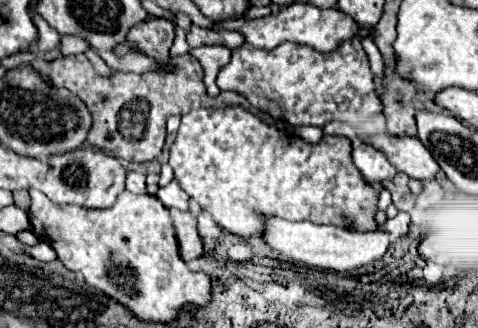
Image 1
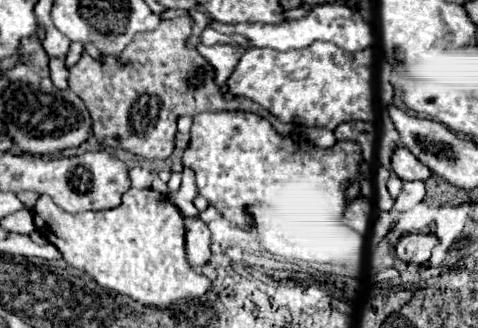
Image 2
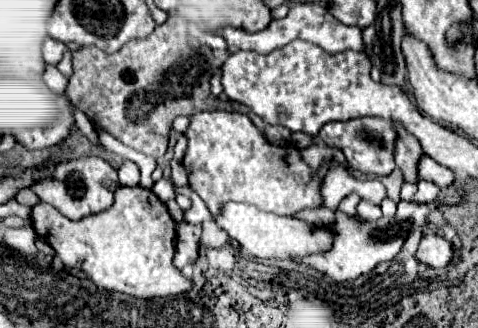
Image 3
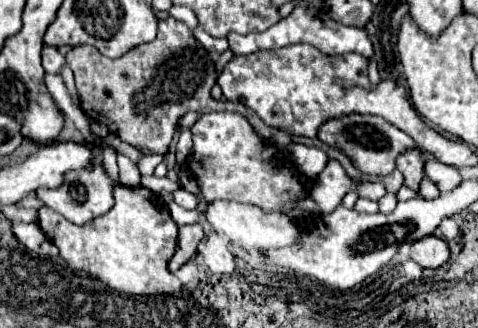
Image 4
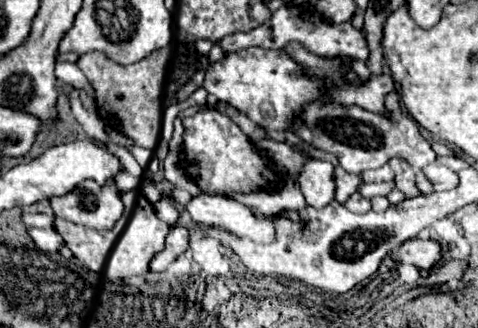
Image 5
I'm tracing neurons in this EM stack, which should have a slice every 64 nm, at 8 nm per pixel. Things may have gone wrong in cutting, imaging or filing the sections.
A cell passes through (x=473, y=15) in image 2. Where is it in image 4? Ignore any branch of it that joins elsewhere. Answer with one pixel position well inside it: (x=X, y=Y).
(x=475, y=4)

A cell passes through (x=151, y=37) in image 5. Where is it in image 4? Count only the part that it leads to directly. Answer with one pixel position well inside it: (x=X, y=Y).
(x=101, y=10)

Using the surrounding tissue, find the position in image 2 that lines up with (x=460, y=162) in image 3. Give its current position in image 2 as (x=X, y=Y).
(x=445, y=161)

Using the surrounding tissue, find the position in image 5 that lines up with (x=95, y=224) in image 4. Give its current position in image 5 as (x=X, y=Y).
(x=107, y=227)

